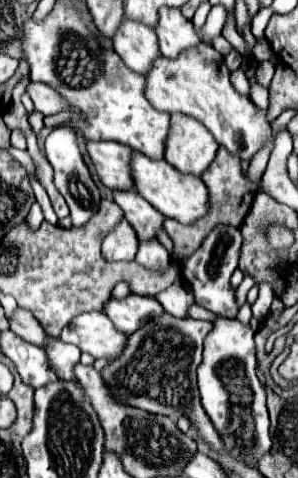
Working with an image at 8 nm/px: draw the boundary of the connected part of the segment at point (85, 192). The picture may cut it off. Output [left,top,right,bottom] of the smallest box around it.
[45,125,101,227]

